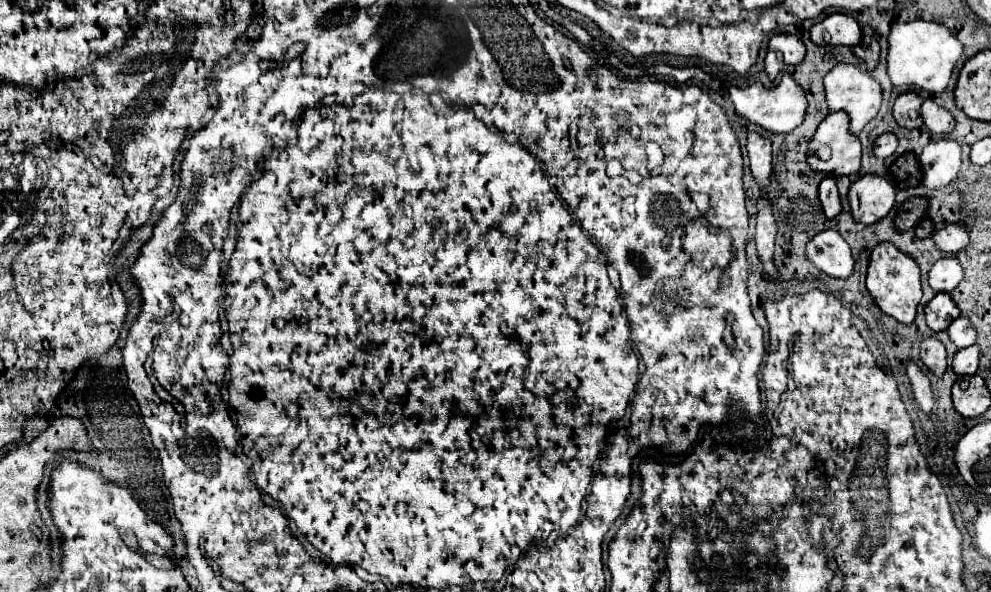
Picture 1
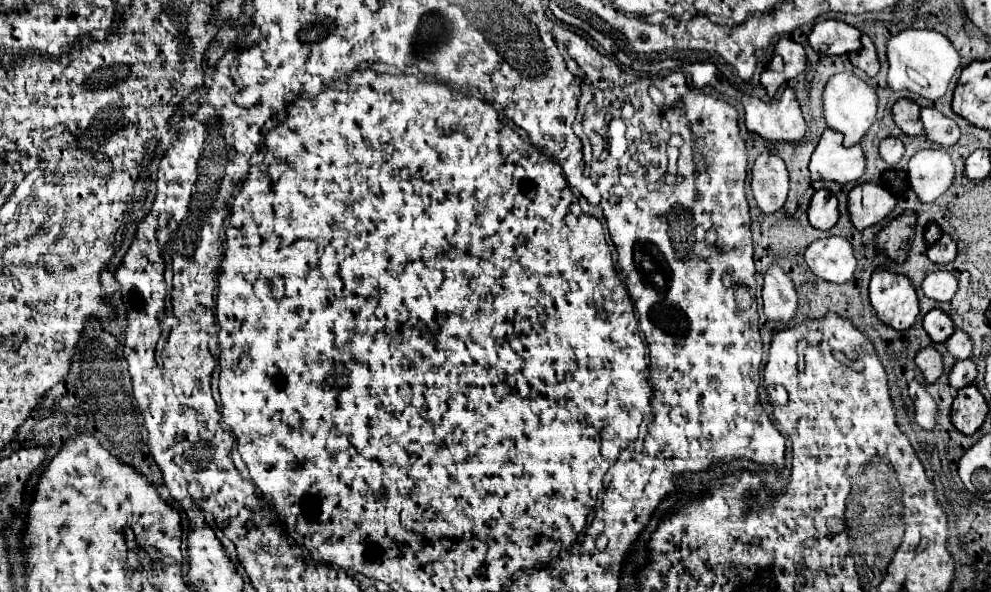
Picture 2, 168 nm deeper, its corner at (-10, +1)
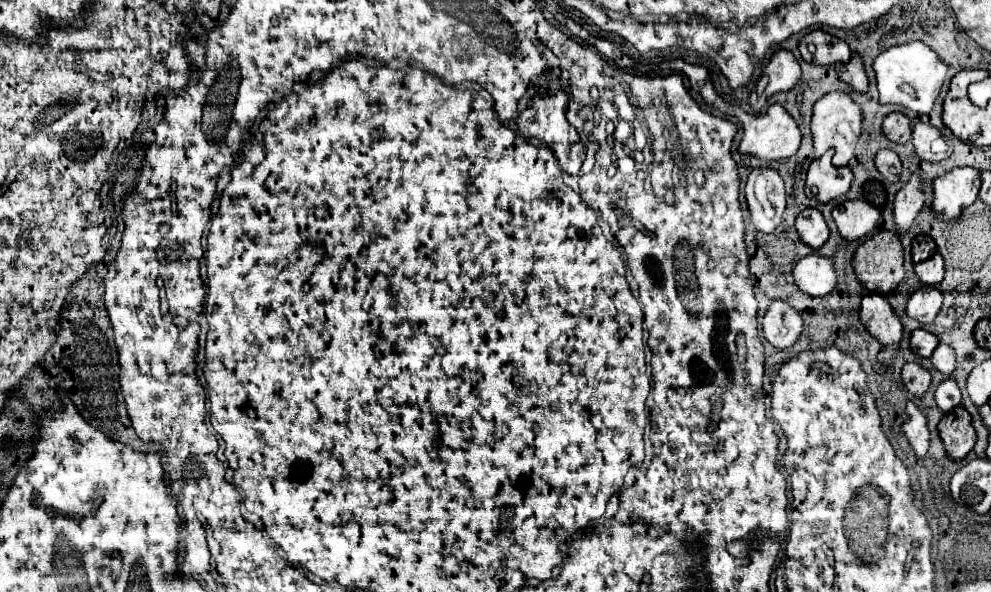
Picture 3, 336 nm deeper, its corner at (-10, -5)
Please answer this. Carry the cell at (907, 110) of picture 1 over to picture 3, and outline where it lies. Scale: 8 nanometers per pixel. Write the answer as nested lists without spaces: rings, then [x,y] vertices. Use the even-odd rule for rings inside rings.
[[[891,112],[883,120],[883,132],[891,142],[905,144],[905,142],[911,140],[911,122],[909,122],[909,118],[905,114]]]

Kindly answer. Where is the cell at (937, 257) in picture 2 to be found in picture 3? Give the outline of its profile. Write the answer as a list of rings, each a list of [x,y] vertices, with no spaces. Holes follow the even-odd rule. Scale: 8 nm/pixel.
[[[937,252],[933,254],[931,258],[915,264],[915,274],[917,278],[923,282],[923,284],[939,284],[943,280],[943,274],[945,274],[945,264],[943,264],[943,256]]]

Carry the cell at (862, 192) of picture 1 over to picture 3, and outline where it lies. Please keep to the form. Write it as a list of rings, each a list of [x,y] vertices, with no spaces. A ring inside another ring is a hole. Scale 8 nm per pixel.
[[[845,200],[835,206],[833,220],[845,240],[857,240],[869,234],[883,218],[881,208],[867,200]]]

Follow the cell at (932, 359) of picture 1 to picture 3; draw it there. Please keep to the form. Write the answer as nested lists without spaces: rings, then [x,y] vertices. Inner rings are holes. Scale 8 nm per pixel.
[[[917,362],[905,364],[903,372],[901,372],[901,378],[903,378],[905,388],[915,396],[923,396],[931,386],[931,372]]]

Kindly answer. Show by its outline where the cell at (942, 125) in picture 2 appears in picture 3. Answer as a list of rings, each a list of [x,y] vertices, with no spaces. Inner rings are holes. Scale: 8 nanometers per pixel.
[[[917,122],[913,126],[913,146],[915,146],[915,152],[919,158],[927,160],[927,162],[939,162],[945,158],[945,154],[937,154],[931,150],[931,144],[941,138],[941,132],[927,124],[927,122]]]

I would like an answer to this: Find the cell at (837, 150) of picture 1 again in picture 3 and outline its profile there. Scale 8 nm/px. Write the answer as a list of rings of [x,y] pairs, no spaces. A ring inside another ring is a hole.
[[[825,152],[821,158],[815,158],[807,170],[805,192],[823,204],[847,194],[853,182],[853,170],[849,166],[835,166],[831,158],[833,152]]]

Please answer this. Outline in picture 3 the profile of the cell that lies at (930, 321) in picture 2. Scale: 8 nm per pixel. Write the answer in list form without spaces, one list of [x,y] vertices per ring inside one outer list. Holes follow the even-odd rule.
[[[919,328],[911,334],[911,348],[917,350],[919,356],[931,356],[931,352],[937,348],[939,338],[931,332],[927,332],[925,328]]]

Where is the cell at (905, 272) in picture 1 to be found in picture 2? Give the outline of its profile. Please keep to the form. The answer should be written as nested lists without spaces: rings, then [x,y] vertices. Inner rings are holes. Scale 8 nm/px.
[[[883,268],[875,270],[871,276],[869,302],[877,318],[895,330],[911,328],[919,314],[919,302],[911,280]]]

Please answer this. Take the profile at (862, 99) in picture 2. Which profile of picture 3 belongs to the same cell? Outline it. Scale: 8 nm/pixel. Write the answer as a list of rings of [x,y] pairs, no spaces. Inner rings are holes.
[[[829,92],[827,96],[819,98],[813,106],[813,120],[811,120],[811,132],[813,132],[813,156],[821,156],[825,150],[835,148],[833,162],[837,166],[847,166],[847,162],[853,158],[855,144],[861,136],[861,124],[863,124],[863,110],[861,106],[849,98],[847,92]]]

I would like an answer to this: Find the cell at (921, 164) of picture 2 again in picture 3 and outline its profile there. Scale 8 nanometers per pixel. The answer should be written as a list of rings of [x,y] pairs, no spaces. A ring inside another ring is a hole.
[[[913,172],[911,178],[903,184],[903,188],[895,196],[895,222],[897,232],[903,234],[909,230],[917,214],[925,208],[925,192],[923,192],[923,176]]]

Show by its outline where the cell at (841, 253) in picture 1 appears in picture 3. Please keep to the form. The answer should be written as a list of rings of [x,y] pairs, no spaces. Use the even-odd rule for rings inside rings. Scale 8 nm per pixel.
[[[809,254],[801,258],[793,268],[793,278],[799,290],[811,296],[825,296],[837,286],[837,270],[833,258],[821,254]]]

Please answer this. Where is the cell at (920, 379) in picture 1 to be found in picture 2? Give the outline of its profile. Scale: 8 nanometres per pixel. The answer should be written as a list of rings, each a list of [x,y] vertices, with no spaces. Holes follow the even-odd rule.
[[[917,380],[909,382],[909,396],[915,404],[915,424],[923,430],[933,430],[935,428],[935,416],[937,416],[935,400],[927,394],[925,386],[919,384]]]

